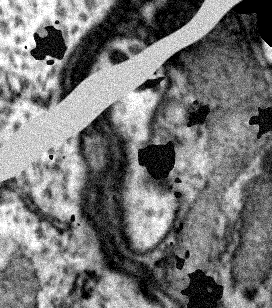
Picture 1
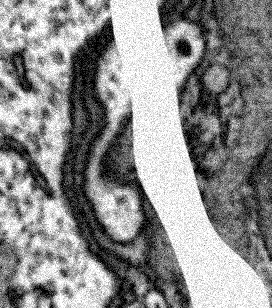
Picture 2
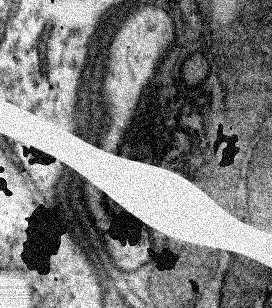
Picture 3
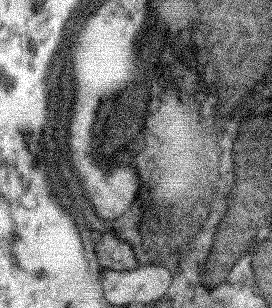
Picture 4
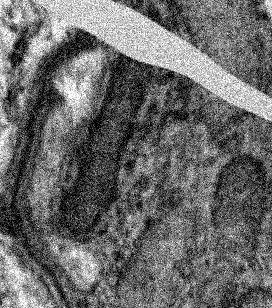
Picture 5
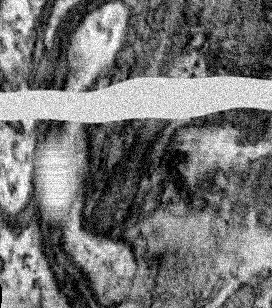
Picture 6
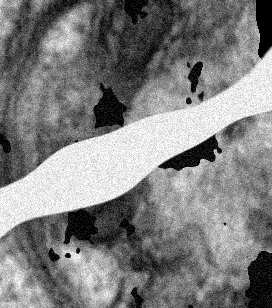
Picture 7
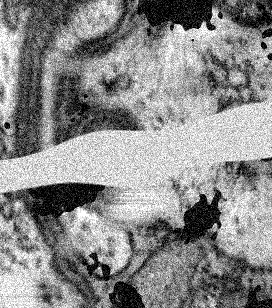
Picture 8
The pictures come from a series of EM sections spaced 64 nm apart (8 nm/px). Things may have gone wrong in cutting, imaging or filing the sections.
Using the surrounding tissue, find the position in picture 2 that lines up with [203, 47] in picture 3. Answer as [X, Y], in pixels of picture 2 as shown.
[220, 54]

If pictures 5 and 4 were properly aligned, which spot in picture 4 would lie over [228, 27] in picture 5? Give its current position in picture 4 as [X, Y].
[237, 10]

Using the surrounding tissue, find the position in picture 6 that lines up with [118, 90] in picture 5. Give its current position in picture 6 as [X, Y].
[155, 42]

